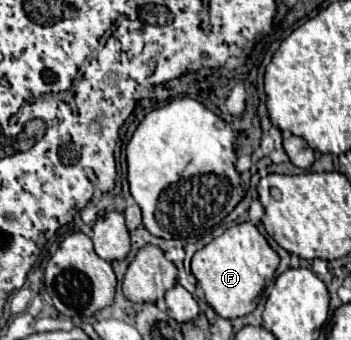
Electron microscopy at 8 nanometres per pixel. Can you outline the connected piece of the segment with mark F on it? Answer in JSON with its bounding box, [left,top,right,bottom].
[191,223,279,319]

